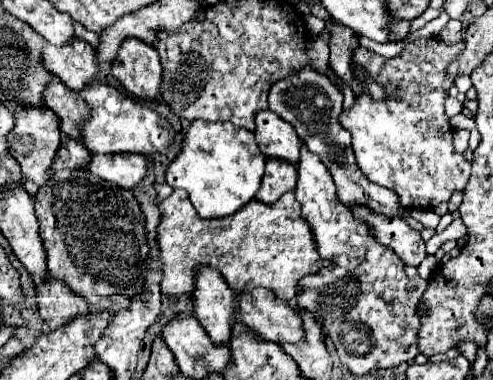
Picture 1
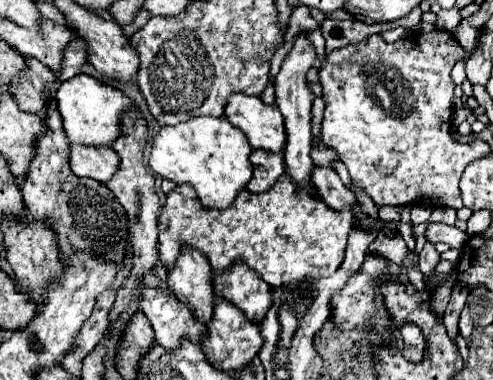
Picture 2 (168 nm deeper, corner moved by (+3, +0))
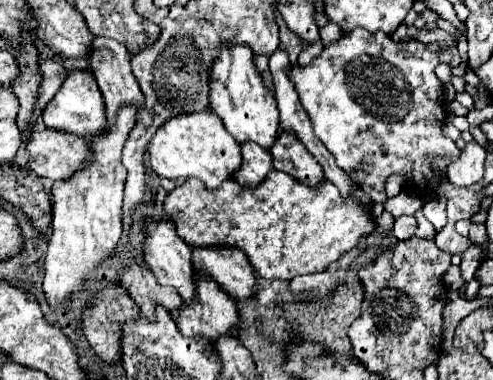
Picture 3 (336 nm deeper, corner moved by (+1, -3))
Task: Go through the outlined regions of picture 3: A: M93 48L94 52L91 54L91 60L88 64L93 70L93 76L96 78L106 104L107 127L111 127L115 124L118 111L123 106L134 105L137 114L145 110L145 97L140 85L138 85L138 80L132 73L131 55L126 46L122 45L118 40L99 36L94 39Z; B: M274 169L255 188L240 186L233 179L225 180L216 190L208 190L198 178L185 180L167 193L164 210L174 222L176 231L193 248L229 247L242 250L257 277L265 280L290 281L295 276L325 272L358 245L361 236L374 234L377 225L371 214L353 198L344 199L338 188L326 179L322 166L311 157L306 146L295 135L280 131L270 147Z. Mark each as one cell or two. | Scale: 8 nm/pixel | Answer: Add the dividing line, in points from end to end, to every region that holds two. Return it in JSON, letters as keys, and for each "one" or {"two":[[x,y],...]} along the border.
{"A":"one","B":{"two":[[274,169],[285,172],[300,182],[313,187],[320,186],[326,181]]}}

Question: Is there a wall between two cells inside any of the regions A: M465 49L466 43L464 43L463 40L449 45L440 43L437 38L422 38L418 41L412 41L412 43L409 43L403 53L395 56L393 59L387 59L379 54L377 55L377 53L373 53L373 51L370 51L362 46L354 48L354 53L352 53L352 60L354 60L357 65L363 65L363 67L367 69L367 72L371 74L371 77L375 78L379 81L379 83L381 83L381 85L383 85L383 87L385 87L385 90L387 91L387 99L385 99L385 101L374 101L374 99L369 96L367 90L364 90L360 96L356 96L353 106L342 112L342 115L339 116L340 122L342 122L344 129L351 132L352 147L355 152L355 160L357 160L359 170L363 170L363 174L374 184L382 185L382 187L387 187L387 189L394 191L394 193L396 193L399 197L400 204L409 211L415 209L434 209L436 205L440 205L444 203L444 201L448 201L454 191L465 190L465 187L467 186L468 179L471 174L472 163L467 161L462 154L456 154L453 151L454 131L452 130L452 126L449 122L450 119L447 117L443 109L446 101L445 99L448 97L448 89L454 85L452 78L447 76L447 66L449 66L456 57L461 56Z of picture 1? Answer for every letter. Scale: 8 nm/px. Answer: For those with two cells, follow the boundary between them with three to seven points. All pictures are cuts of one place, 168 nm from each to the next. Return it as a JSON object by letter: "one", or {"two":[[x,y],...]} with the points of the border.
{"A":"one"}

